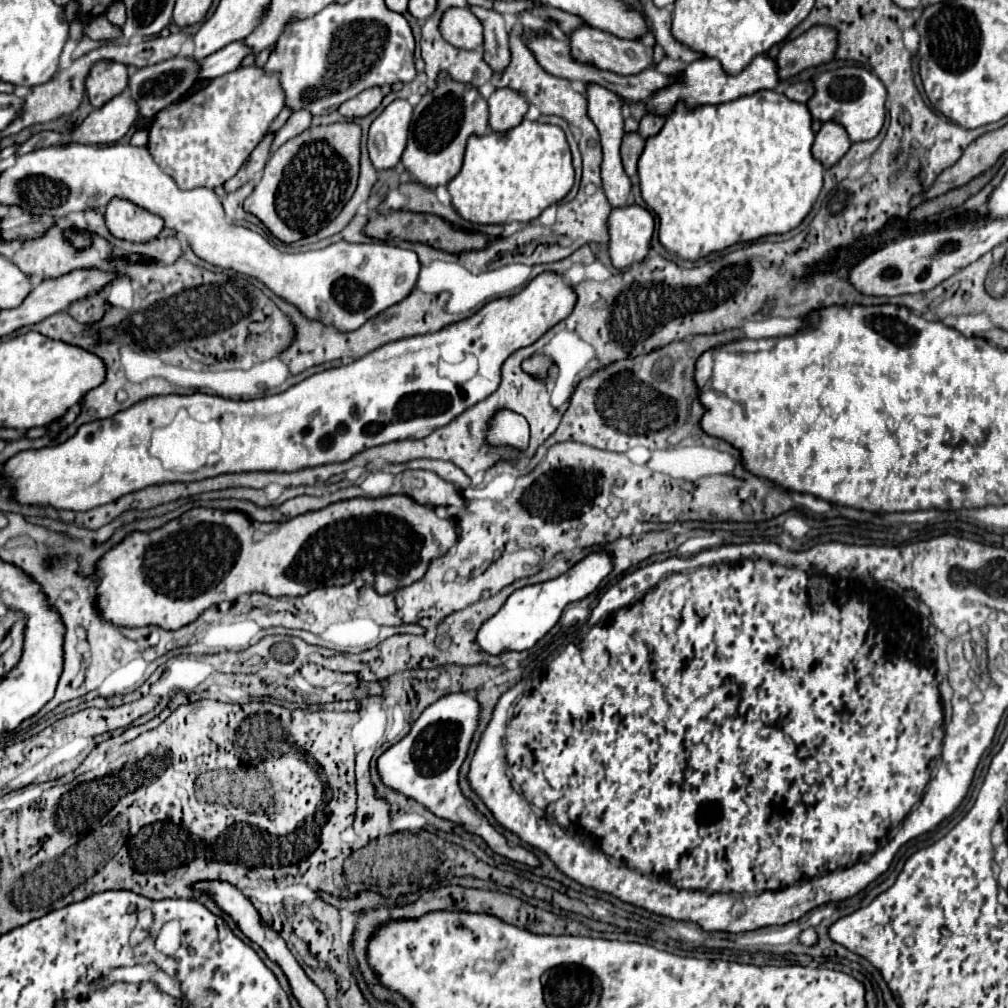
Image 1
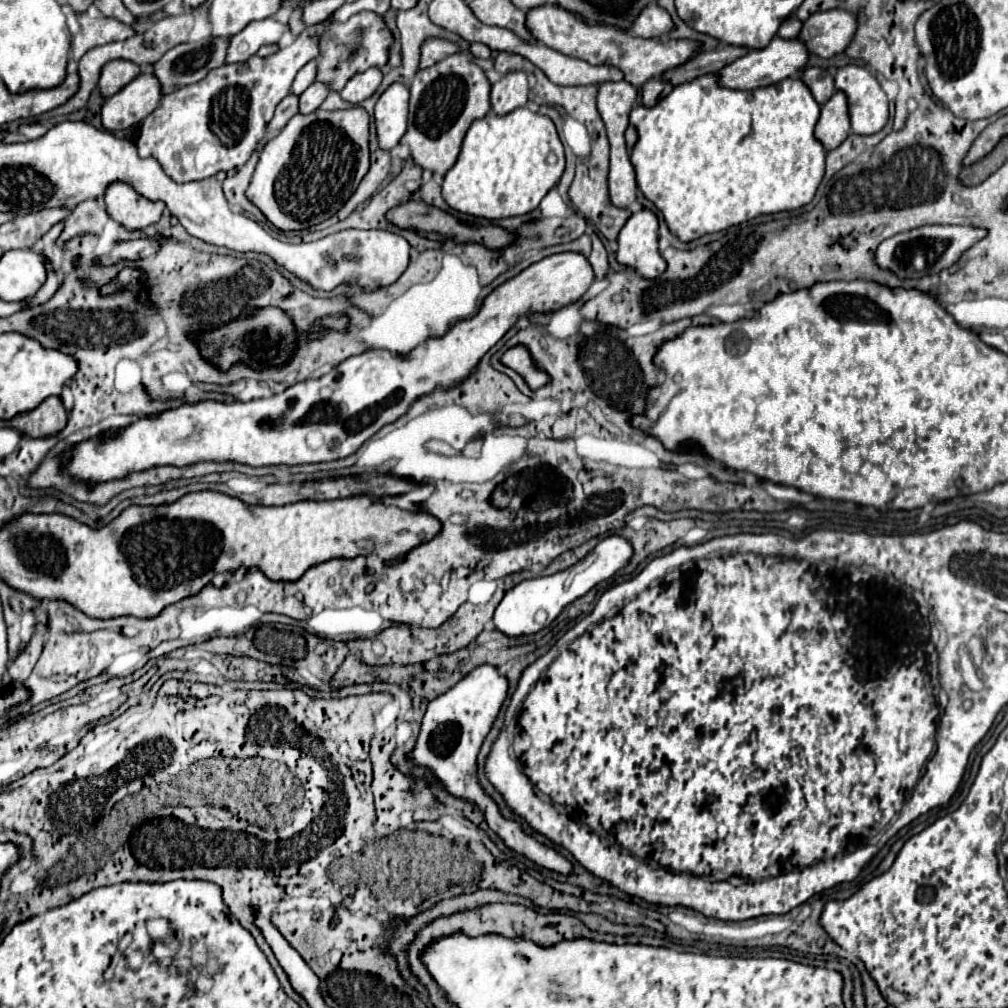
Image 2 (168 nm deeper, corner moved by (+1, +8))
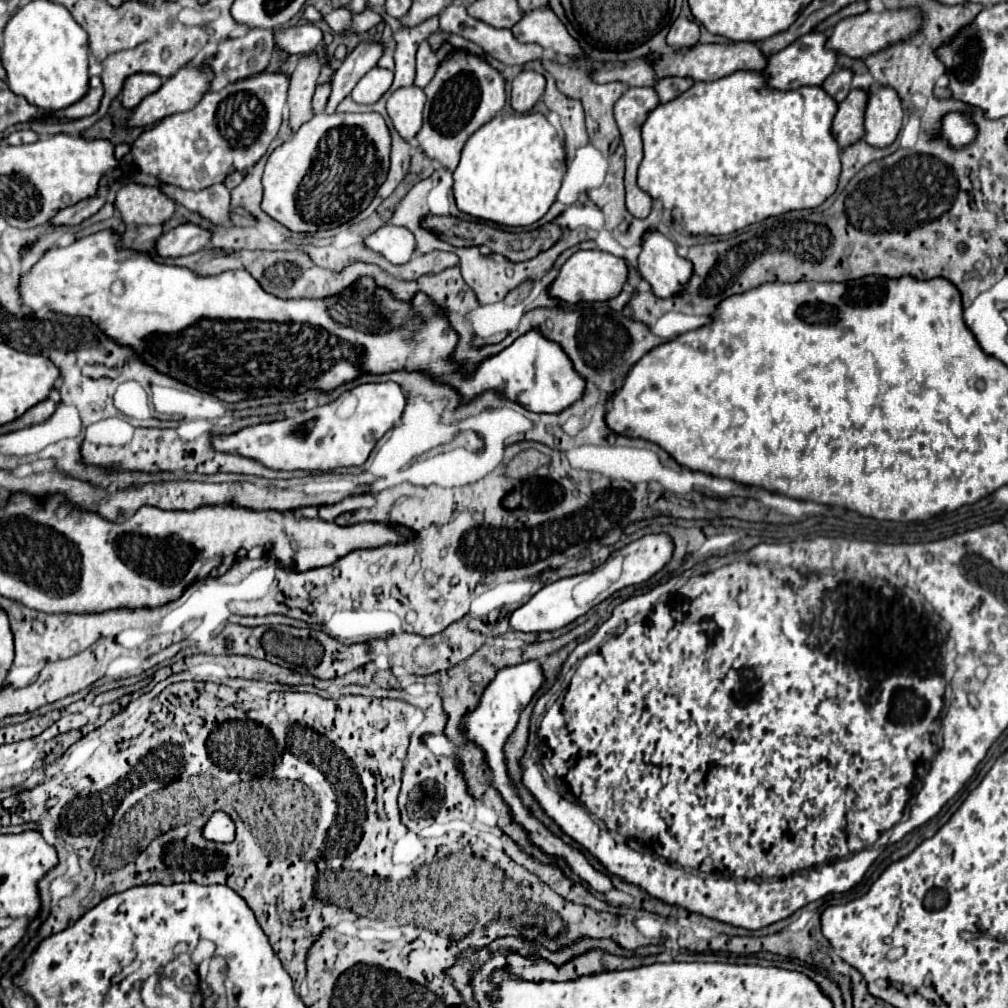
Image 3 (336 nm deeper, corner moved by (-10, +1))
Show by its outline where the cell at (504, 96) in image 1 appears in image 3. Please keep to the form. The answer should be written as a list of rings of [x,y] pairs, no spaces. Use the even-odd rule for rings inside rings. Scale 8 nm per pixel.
[[[521,71],[513,79],[513,89],[511,89],[511,107],[517,113],[529,111],[537,99],[545,91],[545,77],[537,71]]]

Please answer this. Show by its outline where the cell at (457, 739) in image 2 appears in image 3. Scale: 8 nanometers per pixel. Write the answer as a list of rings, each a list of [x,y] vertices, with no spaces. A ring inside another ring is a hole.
[[[533,659],[533,661],[527,661],[527,663],[519,663],[519,665],[513,665],[513,667],[503,667],[497,673],[497,677],[491,681],[491,685],[485,689],[479,707],[465,717],[465,735],[467,735],[467,739],[471,739],[473,743],[477,743],[485,751],[485,763],[487,763],[487,767],[491,771],[495,771],[495,787],[499,787],[503,799],[507,799],[507,805],[511,809],[513,819],[527,829],[531,841],[535,845],[539,845],[545,853],[563,857],[571,865],[571,869],[581,879],[585,879],[595,891],[607,893],[607,891],[615,889],[613,883],[611,883],[611,879],[605,873],[593,869],[581,851],[577,851],[571,845],[567,845],[565,841],[557,839],[557,835],[553,835],[539,819],[535,819],[531,815],[531,811],[523,805],[523,801],[521,801],[521,797],[519,797],[519,793],[517,793],[517,789],[515,789],[515,785],[513,785],[513,781],[509,777],[509,771],[507,771],[507,761],[505,761],[505,751],[503,751],[505,741],[513,733],[513,729],[515,729],[515,725],[519,721],[521,711],[529,705],[529,701],[543,687],[543,683],[545,683],[545,675],[543,675],[543,667],[541,667],[541,661],[539,659]]]

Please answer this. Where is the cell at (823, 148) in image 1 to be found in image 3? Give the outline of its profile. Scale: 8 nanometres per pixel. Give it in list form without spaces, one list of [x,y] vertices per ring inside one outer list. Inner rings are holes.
[[[853,89],[843,103],[839,103],[839,111],[833,119],[833,135],[841,149],[859,141],[865,135],[865,107],[867,107],[869,91]]]

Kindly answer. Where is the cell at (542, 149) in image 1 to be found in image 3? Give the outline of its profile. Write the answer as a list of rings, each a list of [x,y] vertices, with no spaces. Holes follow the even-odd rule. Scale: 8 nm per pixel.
[[[506,113],[493,117],[477,129],[463,147],[461,161],[453,171],[453,191],[457,207],[477,219],[493,221],[509,227],[525,227],[539,221],[555,201],[565,175],[565,149],[563,141],[541,113]]]

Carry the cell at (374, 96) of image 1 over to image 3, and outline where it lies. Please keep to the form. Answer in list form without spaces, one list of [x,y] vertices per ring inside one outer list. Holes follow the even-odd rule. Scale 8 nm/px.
[[[373,67],[369,73],[365,73],[355,89],[351,91],[353,101],[357,103],[375,103],[393,83],[393,71]]]

